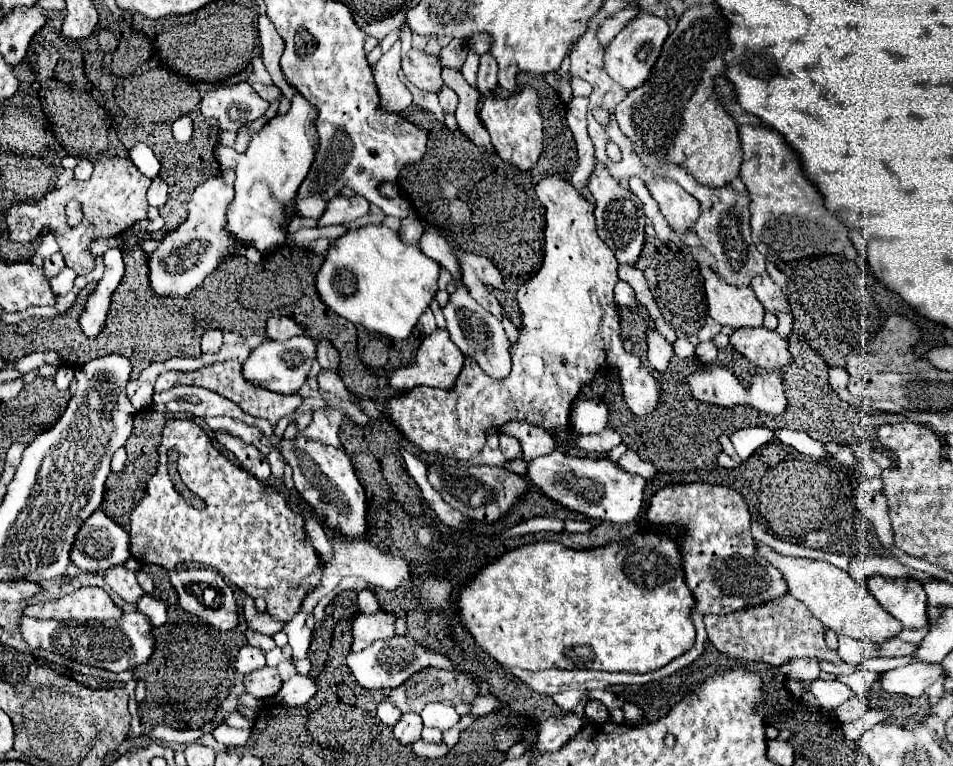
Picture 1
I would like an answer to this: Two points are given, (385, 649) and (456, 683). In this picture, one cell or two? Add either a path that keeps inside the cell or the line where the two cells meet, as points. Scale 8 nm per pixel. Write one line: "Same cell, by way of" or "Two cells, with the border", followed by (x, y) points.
Two cells, with the border (399, 687), (405, 680), (415, 675), (415, 672), (423, 671), (423, 668), (435, 667), (443, 670), (447, 669), (448, 671), (459, 671)

